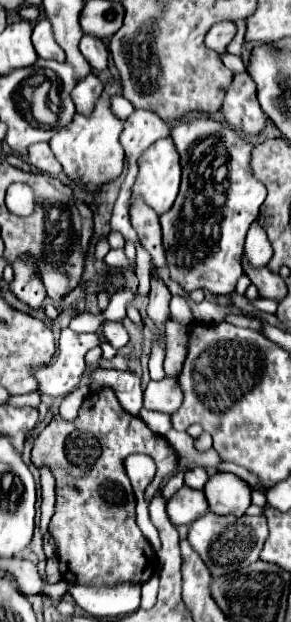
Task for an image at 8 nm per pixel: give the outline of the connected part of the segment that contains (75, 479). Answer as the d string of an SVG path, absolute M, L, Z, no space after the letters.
M102 388L100 392L86 396L78 418L72 422L54 416L52 422L34 440L32 464L36 468L50 468L52 476L56 478L56 512L48 524L48 530L56 542L56 558L60 564L62 578L68 584L96 584L96 586L120 584L120 582L142 584L150 580L150 576L156 572L156 552L142 536L134 520L136 498L124 470L124 460L130 454L148 454L154 458L156 474L144 492L144 499L149 502L160 489L166 476L176 470L178 456L164 436L154 434L144 424L142 418L128 414L120 406L112 388Z

